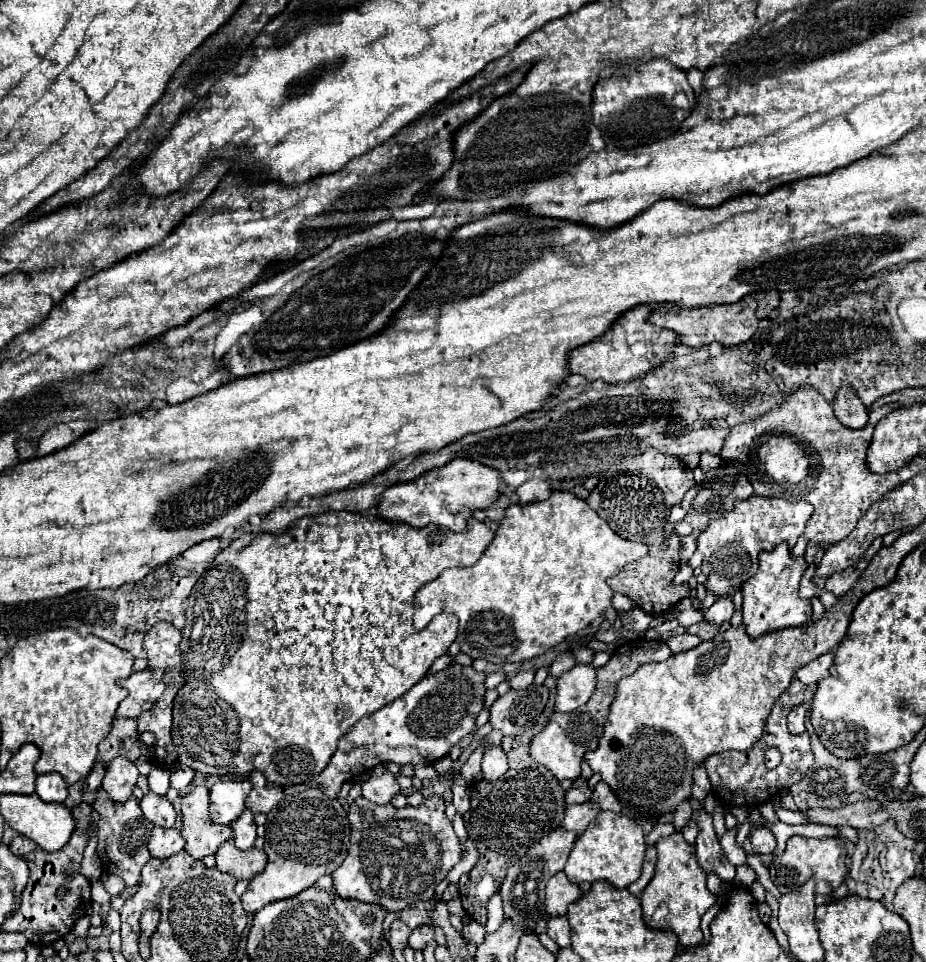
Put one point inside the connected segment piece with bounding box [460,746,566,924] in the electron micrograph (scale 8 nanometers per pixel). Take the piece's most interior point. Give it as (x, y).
(508, 816)

